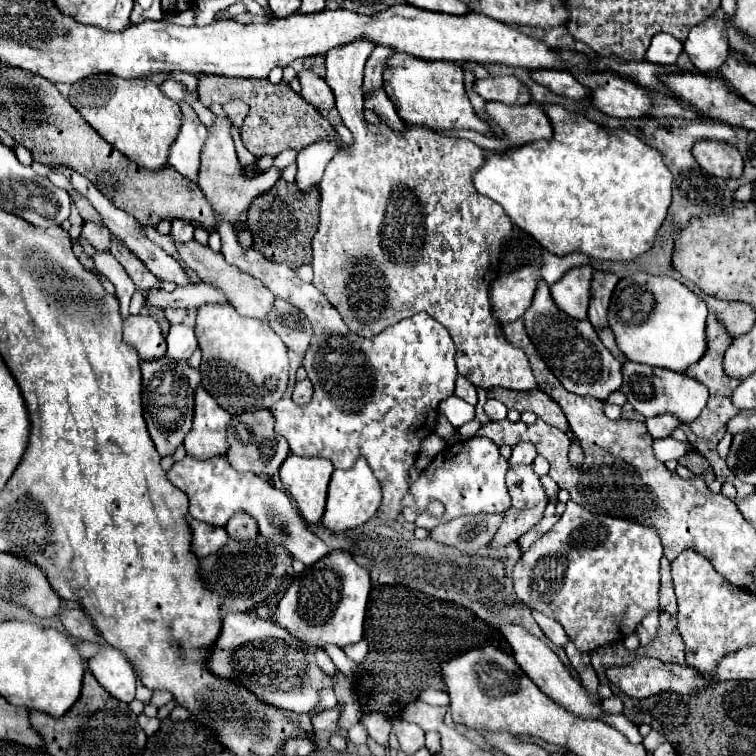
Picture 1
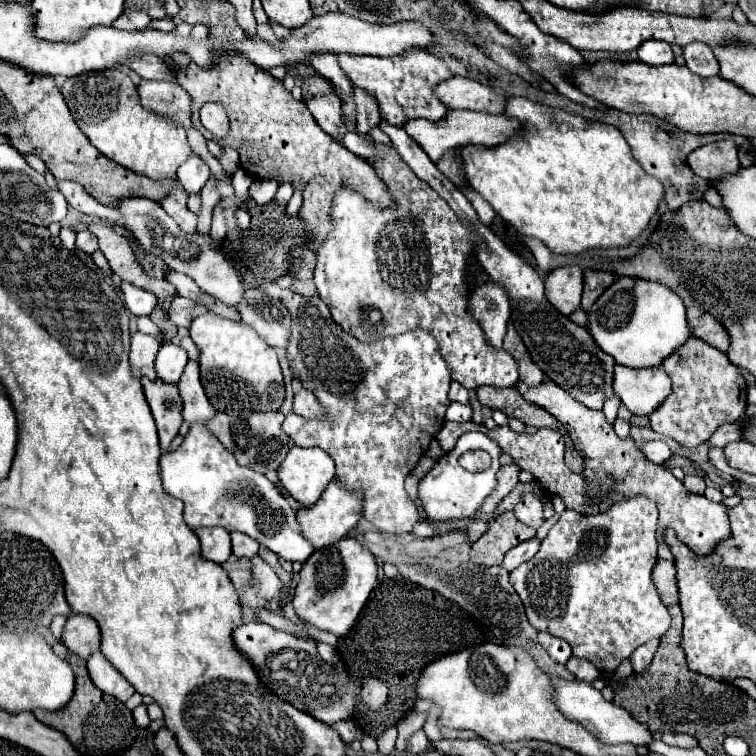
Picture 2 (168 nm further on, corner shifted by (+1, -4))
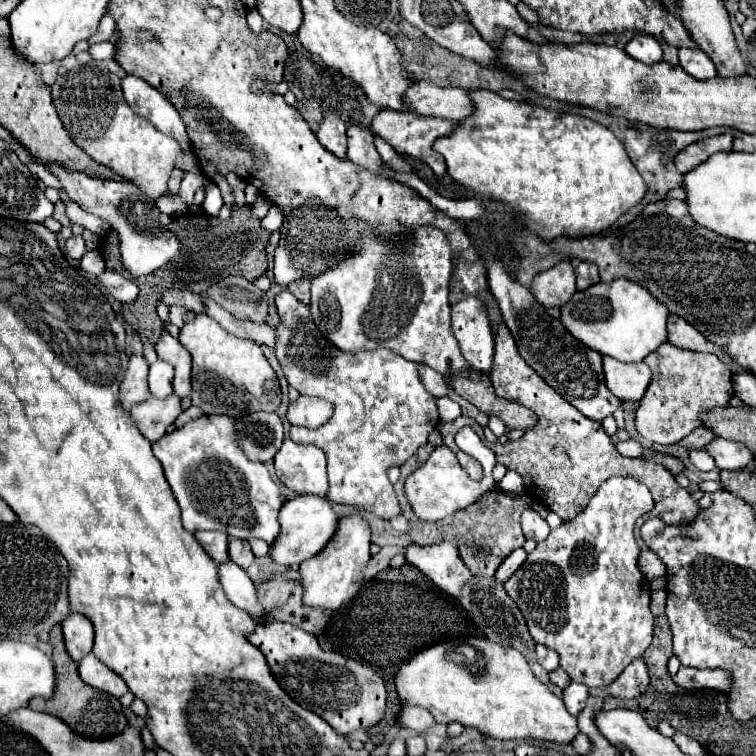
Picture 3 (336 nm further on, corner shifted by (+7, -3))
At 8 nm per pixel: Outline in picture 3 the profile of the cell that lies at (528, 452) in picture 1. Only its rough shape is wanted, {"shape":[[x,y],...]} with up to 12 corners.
{"shape":[[449,541],[409,545],[405,559],[455,599],[471,579]]}

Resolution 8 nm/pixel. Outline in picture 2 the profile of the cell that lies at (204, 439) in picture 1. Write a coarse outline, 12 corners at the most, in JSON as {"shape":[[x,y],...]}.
{"shape":[[189,362],[179,380],[183,420],[207,426],[217,414],[199,382],[199,364]]}

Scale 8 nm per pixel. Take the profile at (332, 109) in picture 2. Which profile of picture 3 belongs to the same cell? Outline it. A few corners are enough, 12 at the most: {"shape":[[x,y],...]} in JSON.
{"shape":[[323,117],[317,139],[335,157],[345,157],[345,123]]}

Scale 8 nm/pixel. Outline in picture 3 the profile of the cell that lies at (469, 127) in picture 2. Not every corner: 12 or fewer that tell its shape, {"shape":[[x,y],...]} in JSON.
{"shape":[[381,109],[369,127],[397,153],[445,175],[433,141],[455,121]]}

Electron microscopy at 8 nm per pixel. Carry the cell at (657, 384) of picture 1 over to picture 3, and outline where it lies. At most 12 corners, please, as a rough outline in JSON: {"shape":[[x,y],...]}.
{"shape":[[603,357],[609,391],[621,401],[639,401],[651,381],[643,361]]}

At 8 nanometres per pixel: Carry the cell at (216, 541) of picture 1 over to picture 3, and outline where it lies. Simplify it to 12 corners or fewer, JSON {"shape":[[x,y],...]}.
{"shape":[[197,531],[195,537],[213,561],[225,563],[229,537],[221,531]]}

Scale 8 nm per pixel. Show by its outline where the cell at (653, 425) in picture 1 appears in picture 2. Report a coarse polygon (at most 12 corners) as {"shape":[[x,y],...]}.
{"shape":[[691,336],[663,362],[653,432],[691,448],[745,416],[747,382]]}

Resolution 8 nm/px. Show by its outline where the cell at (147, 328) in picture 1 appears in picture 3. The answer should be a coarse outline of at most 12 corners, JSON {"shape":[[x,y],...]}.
{"shape":[[141,355],[129,357],[119,403],[125,411],[149,399],[149,365]]}

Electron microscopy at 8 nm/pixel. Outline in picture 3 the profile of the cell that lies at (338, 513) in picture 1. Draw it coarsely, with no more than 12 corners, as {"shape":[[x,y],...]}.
{"shape":[[325,497],[283,503],[275,563],[291,567],[333,537],[337,513]]}

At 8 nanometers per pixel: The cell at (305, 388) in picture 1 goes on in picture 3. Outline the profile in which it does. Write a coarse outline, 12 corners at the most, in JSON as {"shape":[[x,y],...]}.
{"shape":[[299,397],[289,405],[291,425],[321,427],[333,407],[317,397]]}

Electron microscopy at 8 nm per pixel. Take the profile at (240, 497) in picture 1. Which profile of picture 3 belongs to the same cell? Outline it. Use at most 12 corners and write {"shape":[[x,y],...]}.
{"shape":[[233,417],[153,443],[183,527],[279,533],[279,487]]}

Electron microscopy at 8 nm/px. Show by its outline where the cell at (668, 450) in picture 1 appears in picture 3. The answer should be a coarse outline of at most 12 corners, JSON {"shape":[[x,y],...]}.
{"shape":[[615,441],[615,447],[625,457],[641,457],[639,441]]}

